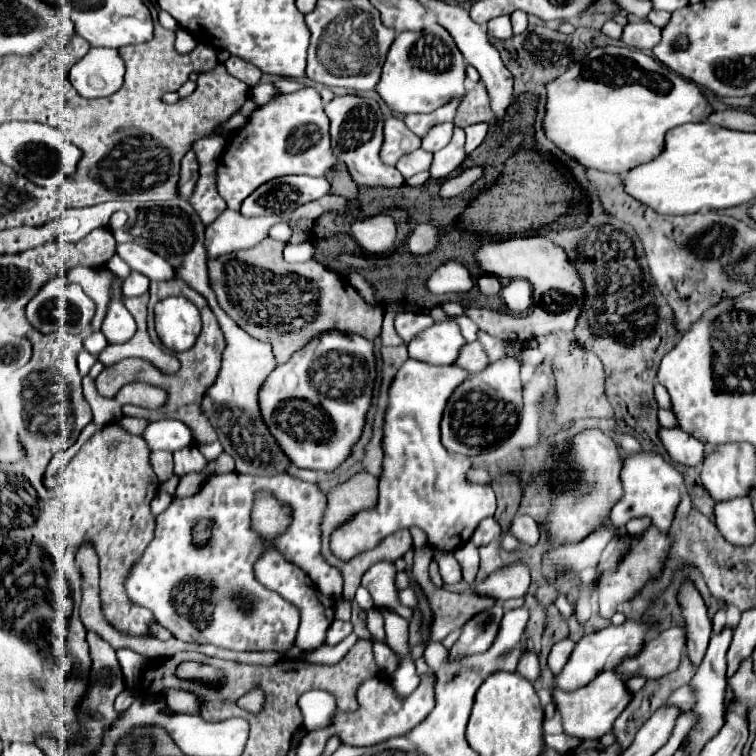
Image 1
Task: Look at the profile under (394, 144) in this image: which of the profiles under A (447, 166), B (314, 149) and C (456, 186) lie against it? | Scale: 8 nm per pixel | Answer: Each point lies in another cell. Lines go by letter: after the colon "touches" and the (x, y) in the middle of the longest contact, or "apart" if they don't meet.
A: apart
B: apart
C: apart

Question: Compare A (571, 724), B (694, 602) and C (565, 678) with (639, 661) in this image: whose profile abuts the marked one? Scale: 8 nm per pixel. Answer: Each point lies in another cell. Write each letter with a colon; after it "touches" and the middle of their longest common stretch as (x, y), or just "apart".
A: touches (619, 676)
B: touches (685, 638)
C: touches (631, 655)

